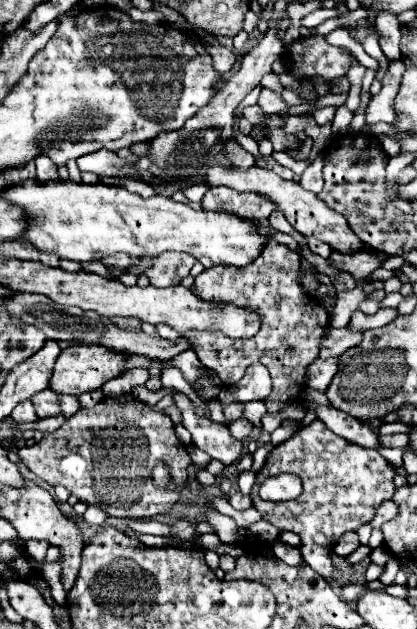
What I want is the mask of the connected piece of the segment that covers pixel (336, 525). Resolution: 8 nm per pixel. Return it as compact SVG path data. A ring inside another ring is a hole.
M314 420L312 424L300 428L290 440L278 444L268 456L266 456L266 464L264 468L256 474L256 484L252 488L252 502L254 508L262 514L262 518L266 518L266 522L270 522L272 526L276 526L278 530L292 530L294 534L298 534L302 538L302 556L306 560L306 564L310 568L314 568L320 576L328 578L332 574L332 558L330 558L330 538L334 536L342 536L346 530L356 530L362 524L368 524L374 514L376 508L384 502L390 500L394 494L394 476L396 470L394 466L380 456L378 450L372 448L360 448L356 444L348 444L348 440L340 440L340 436L336 436L334 432L328 432L328 428L324 424L320 424L320 420ZM292 472L296 476L302 478L304 482L304 492L300 498L296 500L288 500L288 502L266 502L258 496L258 488L260 484L276 474L286 474Z

